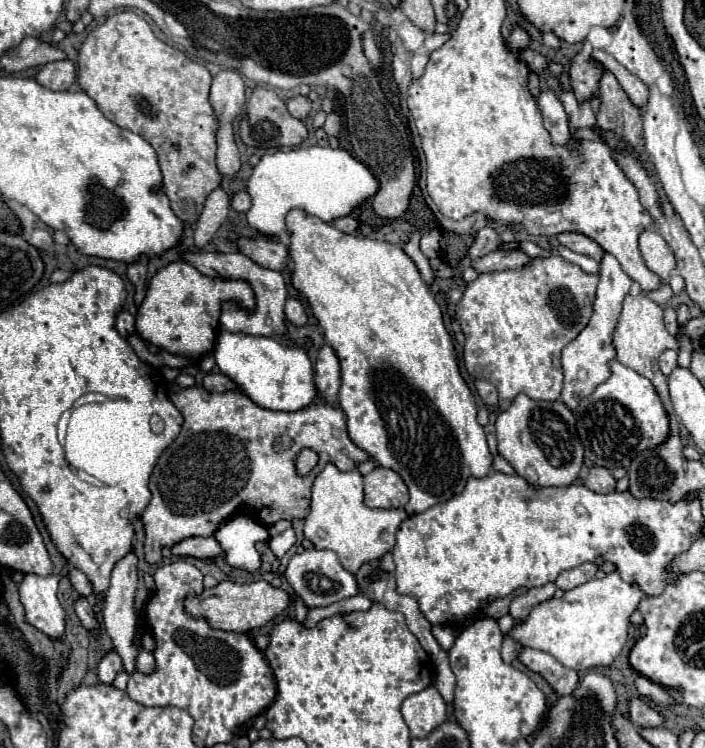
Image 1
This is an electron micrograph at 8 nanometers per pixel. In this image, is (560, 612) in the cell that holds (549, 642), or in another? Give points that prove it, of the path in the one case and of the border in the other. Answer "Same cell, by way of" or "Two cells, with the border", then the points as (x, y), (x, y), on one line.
Same cell, by way of (544, 636), (569, 622)

